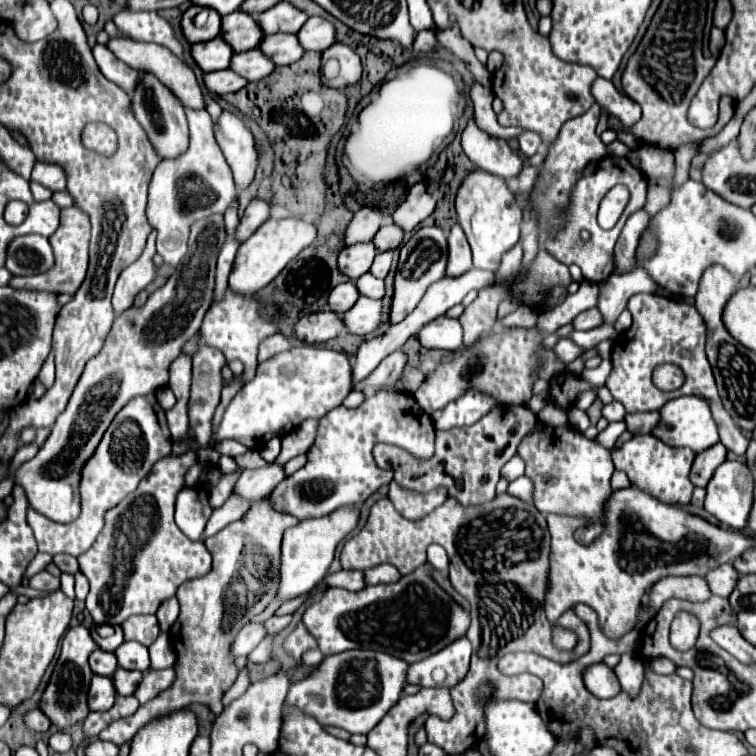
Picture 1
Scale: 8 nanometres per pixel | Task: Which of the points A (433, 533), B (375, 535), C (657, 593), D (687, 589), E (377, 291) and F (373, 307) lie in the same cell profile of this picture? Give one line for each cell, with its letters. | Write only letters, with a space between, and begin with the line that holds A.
A B
C D
E
F

